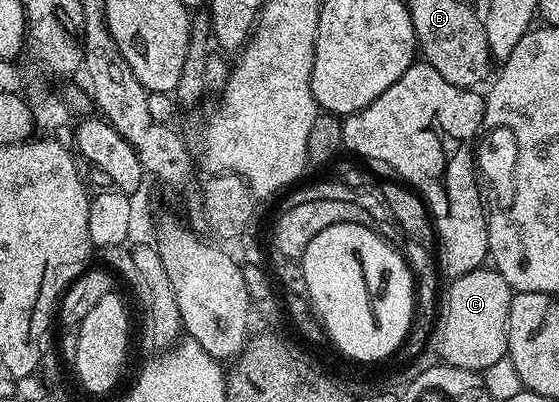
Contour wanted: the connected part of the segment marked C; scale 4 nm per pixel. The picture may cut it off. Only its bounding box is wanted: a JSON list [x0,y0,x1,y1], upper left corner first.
[434,269,513,372]

